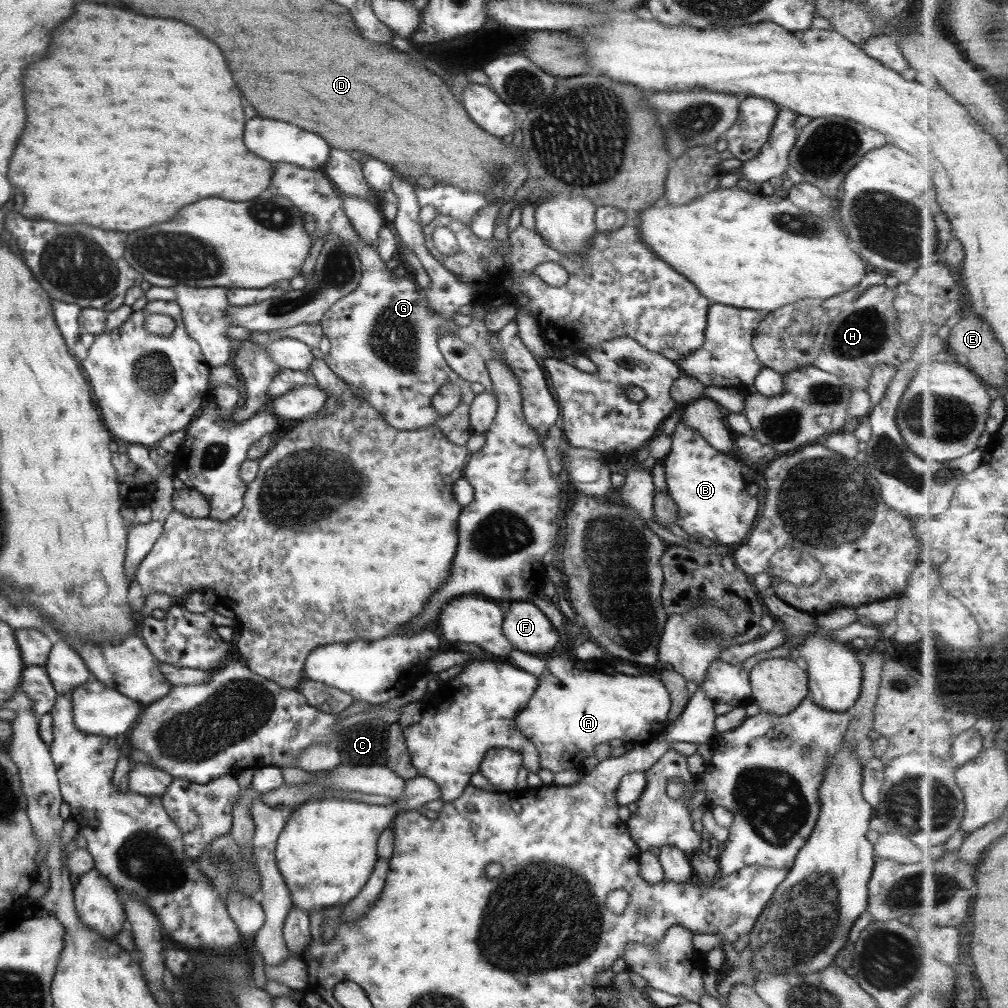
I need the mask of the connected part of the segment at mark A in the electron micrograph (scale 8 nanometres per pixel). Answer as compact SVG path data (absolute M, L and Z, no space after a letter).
M563 654L547 660L545 673L539 676L535 691L515 715L515 730L521 732L521 736L535 746L541 768L546 768L552 774L569 768L581 771L583 761L593 756L593 748L597 744L608 743L615 738L631 744L644 744L660 738L668 724L669 708L667 689L653 676L647 673L638 676L627 675L613 670L613 666L602 659L581 661L575 660L569 654Z

